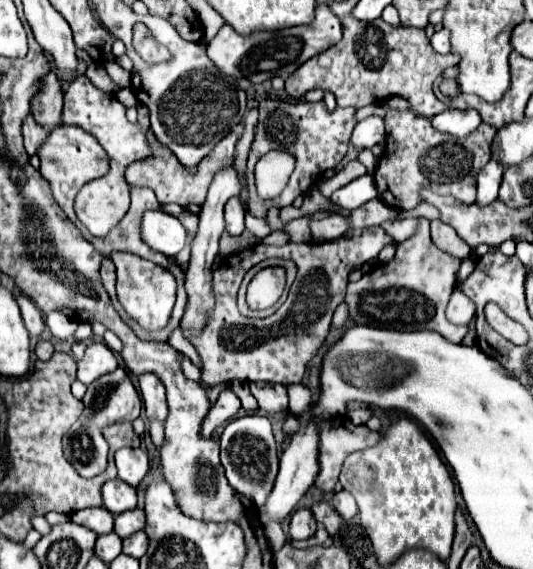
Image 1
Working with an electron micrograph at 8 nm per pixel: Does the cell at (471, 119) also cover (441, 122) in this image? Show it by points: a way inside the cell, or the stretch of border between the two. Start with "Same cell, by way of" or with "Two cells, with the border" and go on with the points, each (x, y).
Same cell, by way of (456, 123)

